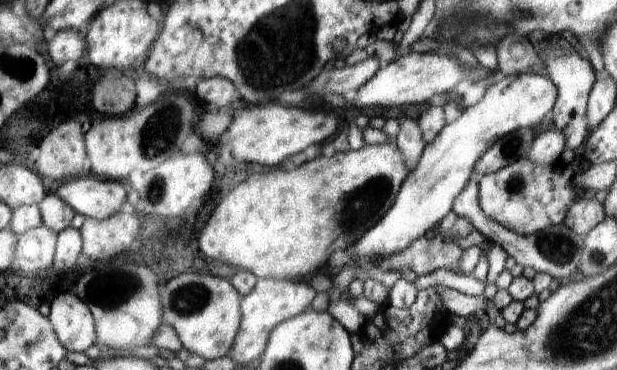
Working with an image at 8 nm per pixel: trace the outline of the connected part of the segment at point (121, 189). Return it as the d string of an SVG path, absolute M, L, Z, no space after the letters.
M97 176L75 178L64 182L57 191L77 213L95 219L109 219L122 212L128 200L128 188L115 179L102 181Z

